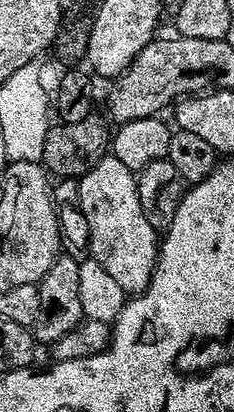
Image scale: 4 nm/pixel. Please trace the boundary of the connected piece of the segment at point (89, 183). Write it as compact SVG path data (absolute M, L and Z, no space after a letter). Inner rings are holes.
M103 155L88 169L77 181L77 203L80 205L83 215L87 215L89 224L89 248L92 260L98 261L108 273L117 277L115 283L121 281L122 285L129 285L126 294L133 295L133 285L141 285L146 281L145 273L153 273L149 267L149 261L145 261L145 269L129 269L129 265L141 265L141 261L133 261L133 241L141 237L137 229L145 225L143 207L139 203L139 191L137 190L137 178L134 170L127 167L127 163L119 163L112 155ZM117 253L129 253L125 261L117 257Z

